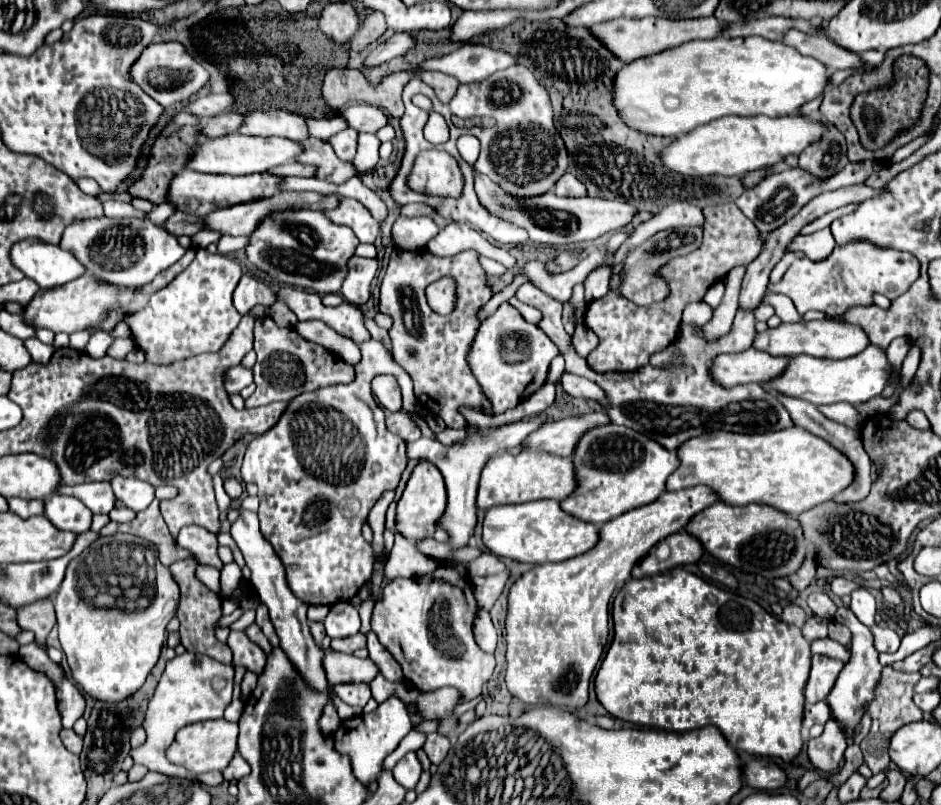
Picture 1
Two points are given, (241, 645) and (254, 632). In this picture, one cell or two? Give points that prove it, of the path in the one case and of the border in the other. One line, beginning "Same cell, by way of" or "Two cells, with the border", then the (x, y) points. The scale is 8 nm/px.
Two cells, with the border (246, 631), (248, 638), (252, 642), (254, 642), (254, 644), (257, 644), (259, 647), (261, 647), (261, 649), (263, 649), (263, 651), (268, 655)

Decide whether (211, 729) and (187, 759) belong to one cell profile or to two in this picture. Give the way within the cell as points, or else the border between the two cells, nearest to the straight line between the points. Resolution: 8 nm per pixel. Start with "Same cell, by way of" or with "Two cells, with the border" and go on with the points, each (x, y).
Same cell, by way of (196, 744)

